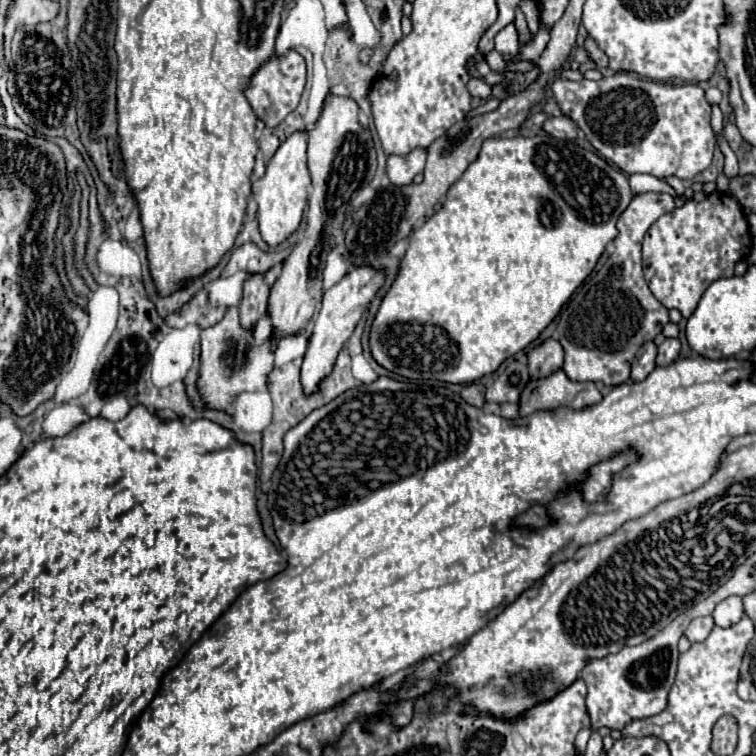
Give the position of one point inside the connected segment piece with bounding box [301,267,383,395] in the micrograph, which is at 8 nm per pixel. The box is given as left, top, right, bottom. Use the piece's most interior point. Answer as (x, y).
(343, 305)

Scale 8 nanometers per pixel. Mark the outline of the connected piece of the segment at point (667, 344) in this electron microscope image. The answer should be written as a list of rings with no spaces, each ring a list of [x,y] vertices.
[[[665,339],[659,345],[657,365],[669,365],[669,363],[673,363],[673,359],[677,359],[677,355],[679,355],[679,349],[681,349],[679,339]]]

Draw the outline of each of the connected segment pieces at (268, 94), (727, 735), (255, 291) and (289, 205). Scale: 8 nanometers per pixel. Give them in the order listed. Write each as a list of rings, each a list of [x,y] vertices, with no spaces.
[[[289,51],[289,55],[285,59],[277,59],[271,57],[251,79],[249,89],[247,89],[247,99],[253,105],[257,117],[267,125],[267,127],[275,127],[279,125],[297,105],[301,99],[305,87],[305,61],[297,51]]]
[[[723,715],[713,725],[713,741],[711,751],[715,755],[731,755],[737,747],[738,724],[731,715]]]
[[[251,275],[245,283],[243,301],[239,307],[243,329],[253,329],[257,325],[257,321],[265,313],[267,297],[269,297],[269,287],[263,283],[263,275]]]
[[[303,131],[293,133],[271,157],[267,171],[261,179],[253,183],[253,197],[257,201],[257,221],[263,241],[269,247],[277,247],[291,233],[297,231],[303,211],[307,207],[307,195],[311,187],[311,177],[307,169],[307,135]]]

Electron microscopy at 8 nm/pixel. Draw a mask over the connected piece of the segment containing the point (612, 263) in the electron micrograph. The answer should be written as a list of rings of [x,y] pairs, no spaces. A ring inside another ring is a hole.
[[[667,193],[635,195],[617,221],[619,235],[613,239],[615,251],[603,267],[575,291],[567,307],[563,307],[557,333],[565,349],[563,371],[571,381],[593,381],[607,387],[629,381],[631,361],[637,349],[645,341],[653,341],[669,321],[669,311],[653,297],[643,279],[641,241],[649,227],[675,207],[675,199]]]

